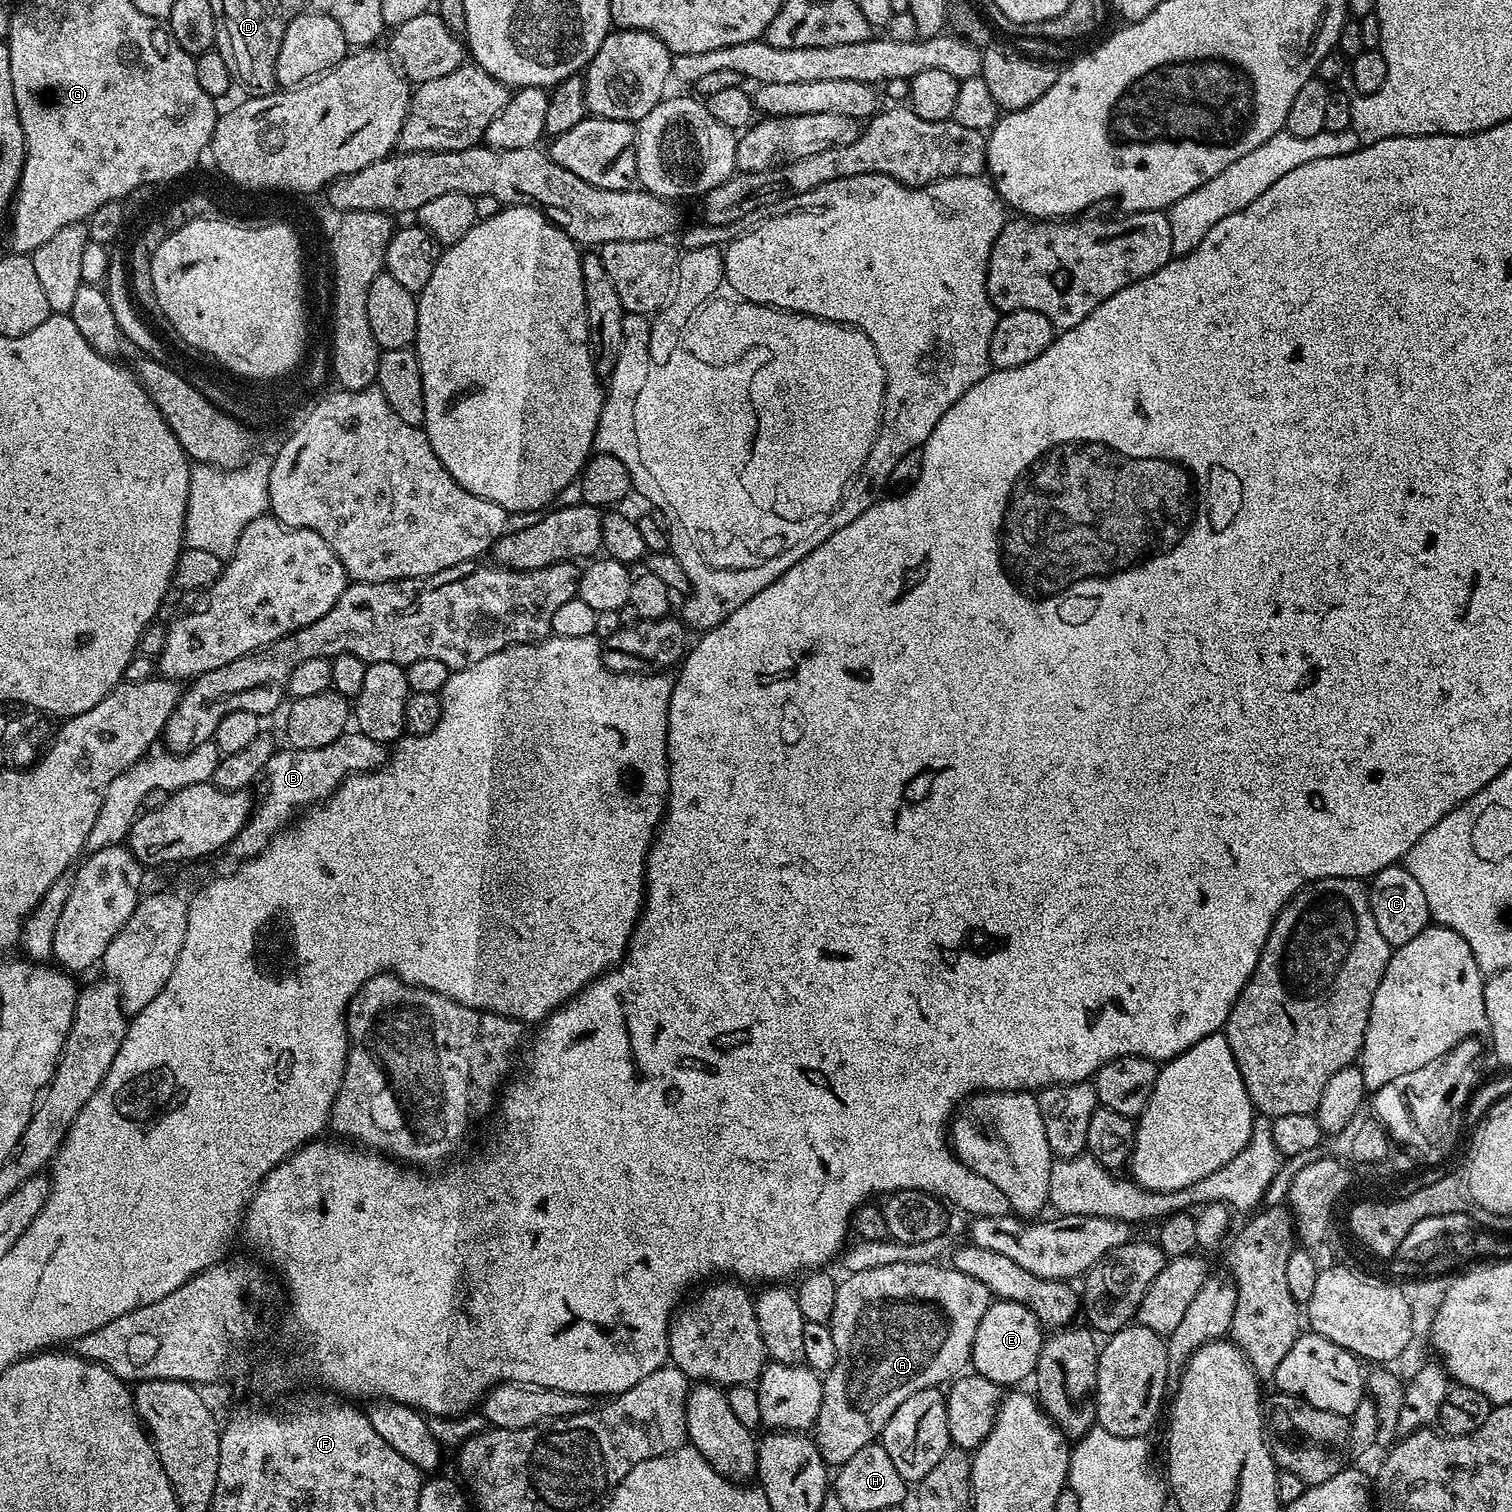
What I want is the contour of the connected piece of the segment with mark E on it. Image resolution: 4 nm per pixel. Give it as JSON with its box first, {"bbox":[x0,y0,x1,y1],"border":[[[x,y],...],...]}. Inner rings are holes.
{"bbox":[970,1299,1042,1386],"border":[[[997,1299],[992,1303],[985,1307],[978,1322],[970,1364],[977,1376],[990,1378],[990,1382],[1001,1386],[1016,1386],[1019,1380],[1027,1376],[1029,1379],[1036,1371],[1042,1343],[1042,1325],[1030,1309],[1018,1302]]]}

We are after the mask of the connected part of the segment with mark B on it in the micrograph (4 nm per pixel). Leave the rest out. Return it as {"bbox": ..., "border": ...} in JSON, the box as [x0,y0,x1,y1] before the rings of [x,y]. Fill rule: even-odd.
{"bbox":[230,730,386,858],"border":[[[346,730],[330,746],[318,746],[317,748],[293,748],[285,747],[283,750],[277,750],[266,762],[262,773],[262,784],[264,780],[264,797],[259,797],[258,803],[253,807],[252,816],[242,826],[242,830],[232,839],[230,852],[239,858],[251,858],[257,856],[262,849],[268,846],[268,841],[278,832],[283,832],[289,824],[297,819],[298,814],[325,801],[335,792],[336,788],[348,776],[354,776],[357,772],[370,772],[373,768],[380,767],[386,760],[385,745],[374,742],[374,738],[366,738],[358,730]]]}

